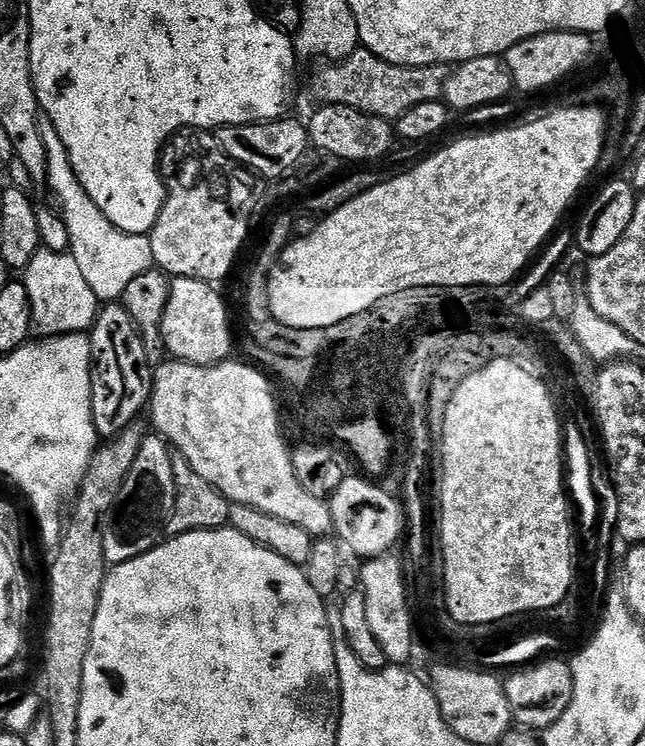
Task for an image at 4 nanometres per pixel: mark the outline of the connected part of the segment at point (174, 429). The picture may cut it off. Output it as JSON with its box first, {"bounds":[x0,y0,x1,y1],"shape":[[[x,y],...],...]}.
{"bounds":[150,359,333,538],"shape":[[[165,359],[155,369],[150,397],[150,424],[168,441],[175,451],[184,455],[186,462],[210,482],[232,504],[254,506],[274,518],[302,526],[314,538],[333,535],[332,505],[323,496],[306,494],[298,474],[294,474],[290,444],[280,433],[280,416],[276,413],[276,400],[272,397],[269,377],[259,367],[248,364],[187,364],[185,360]]]}

